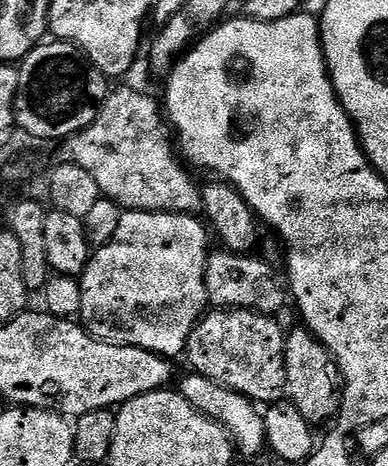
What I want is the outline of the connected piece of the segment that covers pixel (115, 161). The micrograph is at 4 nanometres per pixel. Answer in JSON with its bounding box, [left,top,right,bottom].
[63,87,201,215]

